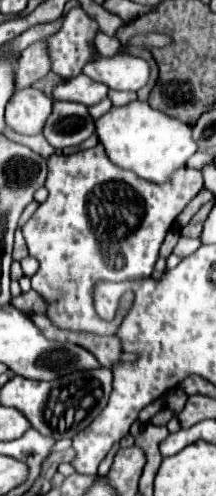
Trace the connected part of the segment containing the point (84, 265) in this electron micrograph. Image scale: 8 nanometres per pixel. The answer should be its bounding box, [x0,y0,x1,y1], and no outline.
[22,144,200,336]

